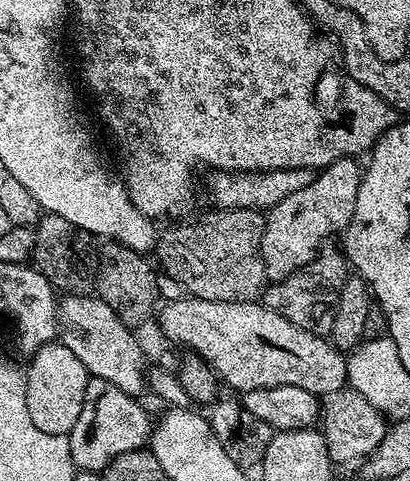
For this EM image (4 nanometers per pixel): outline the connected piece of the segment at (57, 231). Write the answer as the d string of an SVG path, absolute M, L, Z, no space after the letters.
M43 214L34 228L33 266L59 292L66 295L90 295L95 290L94 278L98 272L98 252L95 236L72 225L65 217Z

